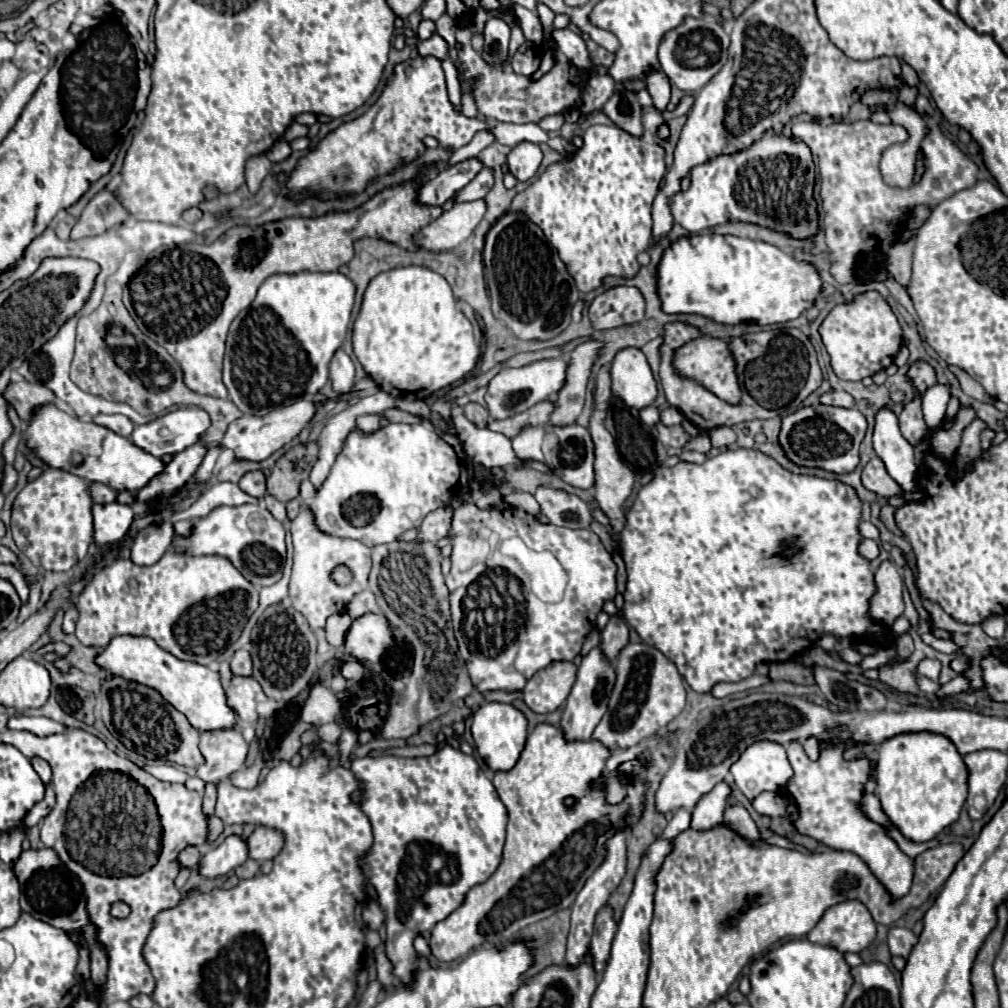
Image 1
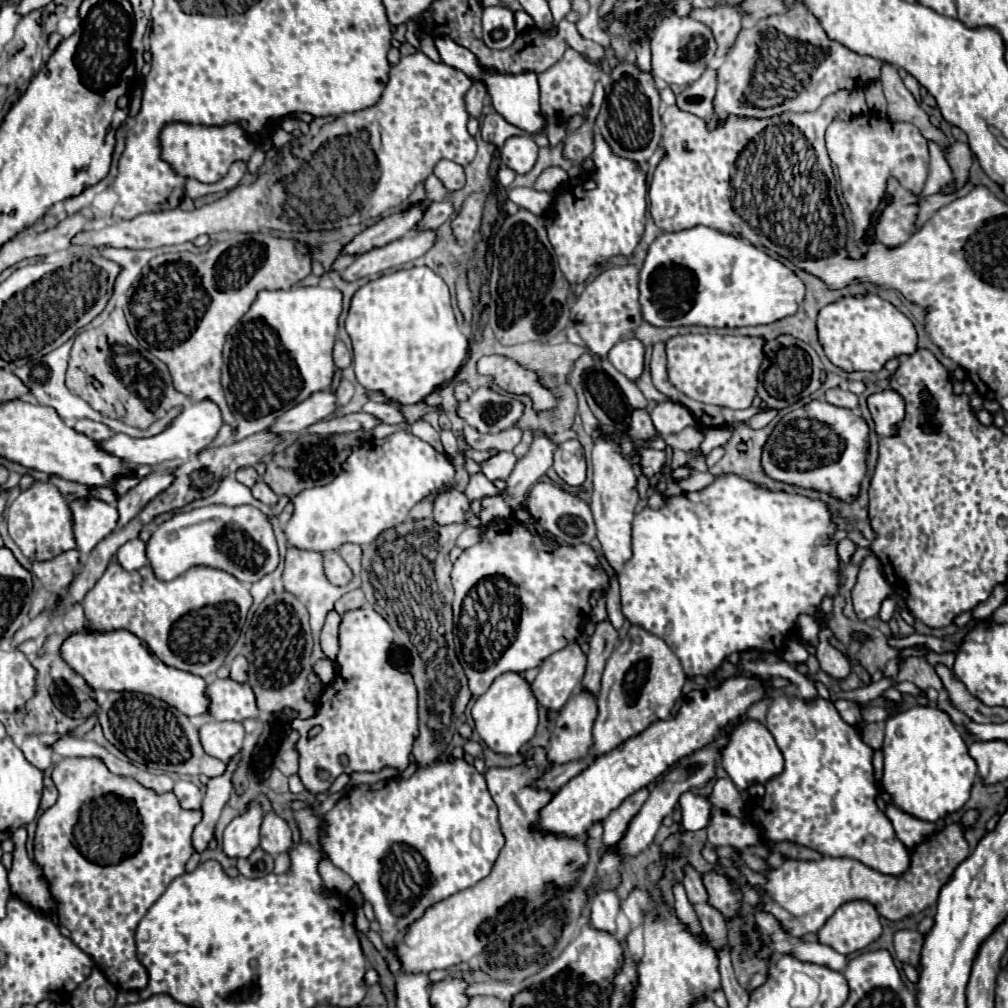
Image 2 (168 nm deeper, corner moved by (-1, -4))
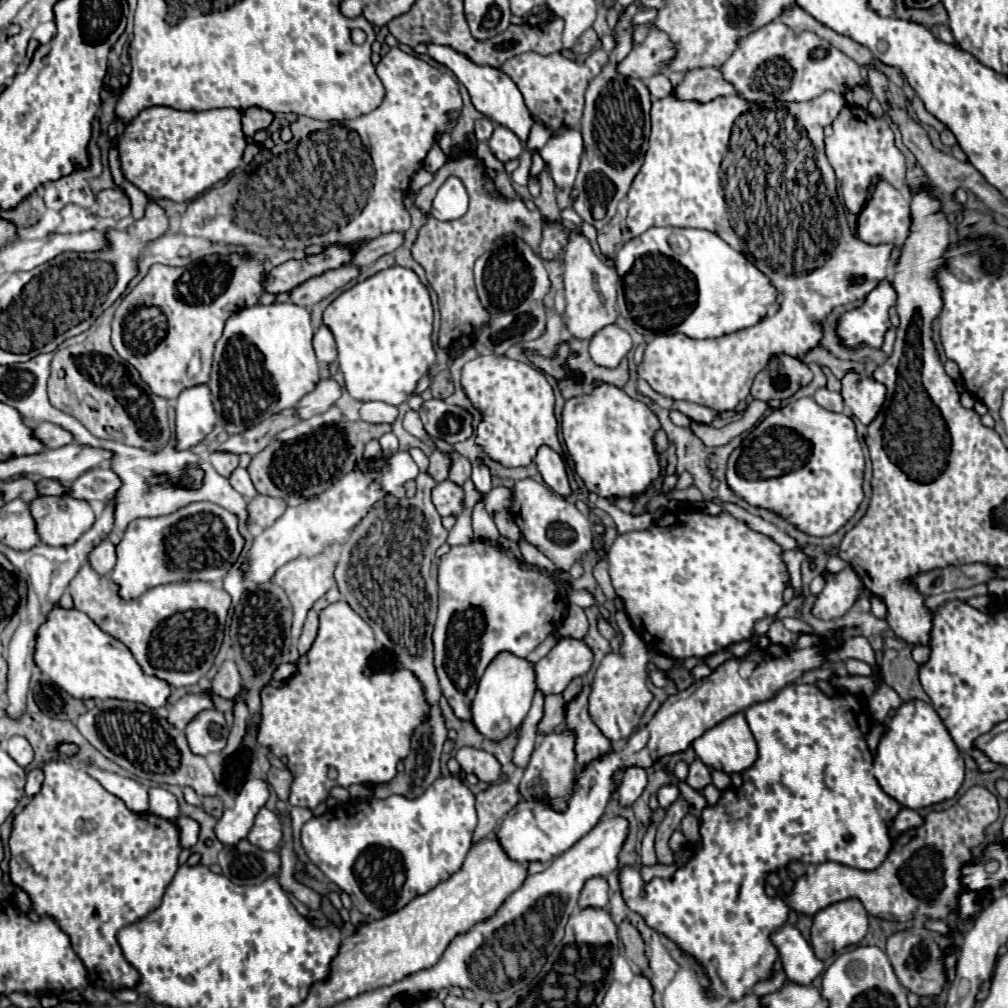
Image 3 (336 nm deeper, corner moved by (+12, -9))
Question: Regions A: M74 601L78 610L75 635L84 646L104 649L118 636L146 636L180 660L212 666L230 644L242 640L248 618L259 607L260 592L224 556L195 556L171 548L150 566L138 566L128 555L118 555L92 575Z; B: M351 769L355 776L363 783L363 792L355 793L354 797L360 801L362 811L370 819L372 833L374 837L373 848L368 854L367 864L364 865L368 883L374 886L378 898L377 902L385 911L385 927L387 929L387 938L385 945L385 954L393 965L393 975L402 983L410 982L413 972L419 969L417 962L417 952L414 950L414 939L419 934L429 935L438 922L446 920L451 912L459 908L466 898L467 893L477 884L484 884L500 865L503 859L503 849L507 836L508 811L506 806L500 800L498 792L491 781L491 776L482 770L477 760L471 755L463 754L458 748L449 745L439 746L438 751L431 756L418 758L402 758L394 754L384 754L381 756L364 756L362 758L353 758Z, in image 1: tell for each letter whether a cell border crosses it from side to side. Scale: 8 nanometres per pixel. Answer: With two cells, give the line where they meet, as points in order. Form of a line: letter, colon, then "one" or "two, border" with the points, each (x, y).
A: one
B: one

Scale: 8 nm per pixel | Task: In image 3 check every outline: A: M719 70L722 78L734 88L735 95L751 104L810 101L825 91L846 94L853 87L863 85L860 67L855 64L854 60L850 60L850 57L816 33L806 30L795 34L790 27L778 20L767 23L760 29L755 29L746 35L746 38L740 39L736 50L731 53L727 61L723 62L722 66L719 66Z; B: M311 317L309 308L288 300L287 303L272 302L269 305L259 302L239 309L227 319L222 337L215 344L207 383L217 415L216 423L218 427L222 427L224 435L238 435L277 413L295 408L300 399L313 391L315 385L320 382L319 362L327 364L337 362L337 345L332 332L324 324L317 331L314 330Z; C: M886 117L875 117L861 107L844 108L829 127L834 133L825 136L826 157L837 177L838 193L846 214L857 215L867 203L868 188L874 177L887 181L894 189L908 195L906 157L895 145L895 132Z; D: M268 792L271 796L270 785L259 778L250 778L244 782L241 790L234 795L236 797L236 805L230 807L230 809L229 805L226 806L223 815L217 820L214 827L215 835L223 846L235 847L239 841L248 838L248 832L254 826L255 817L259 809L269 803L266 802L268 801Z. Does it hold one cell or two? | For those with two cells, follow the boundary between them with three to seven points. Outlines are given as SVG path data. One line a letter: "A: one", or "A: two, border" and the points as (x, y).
A: one
B: two, border (316, 331), (312, 335), (312, 347), (318, 362)
C: one
D: one

